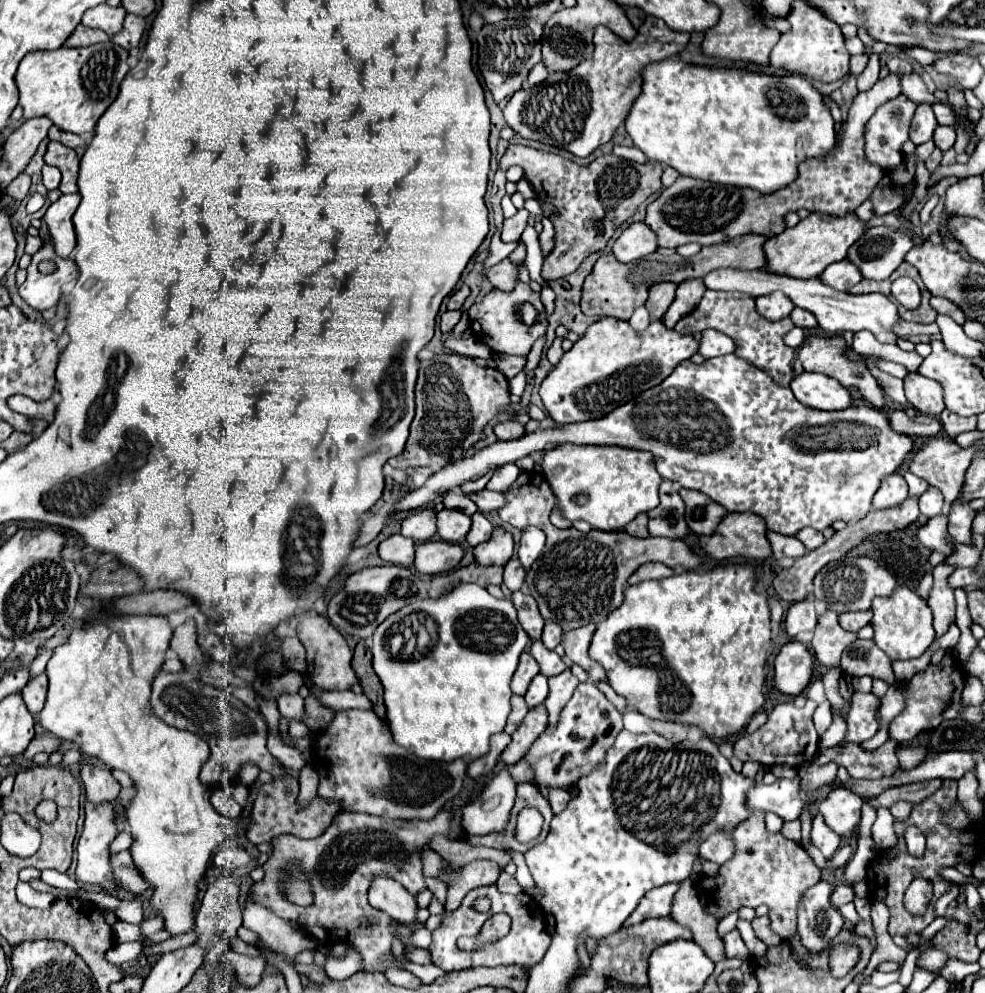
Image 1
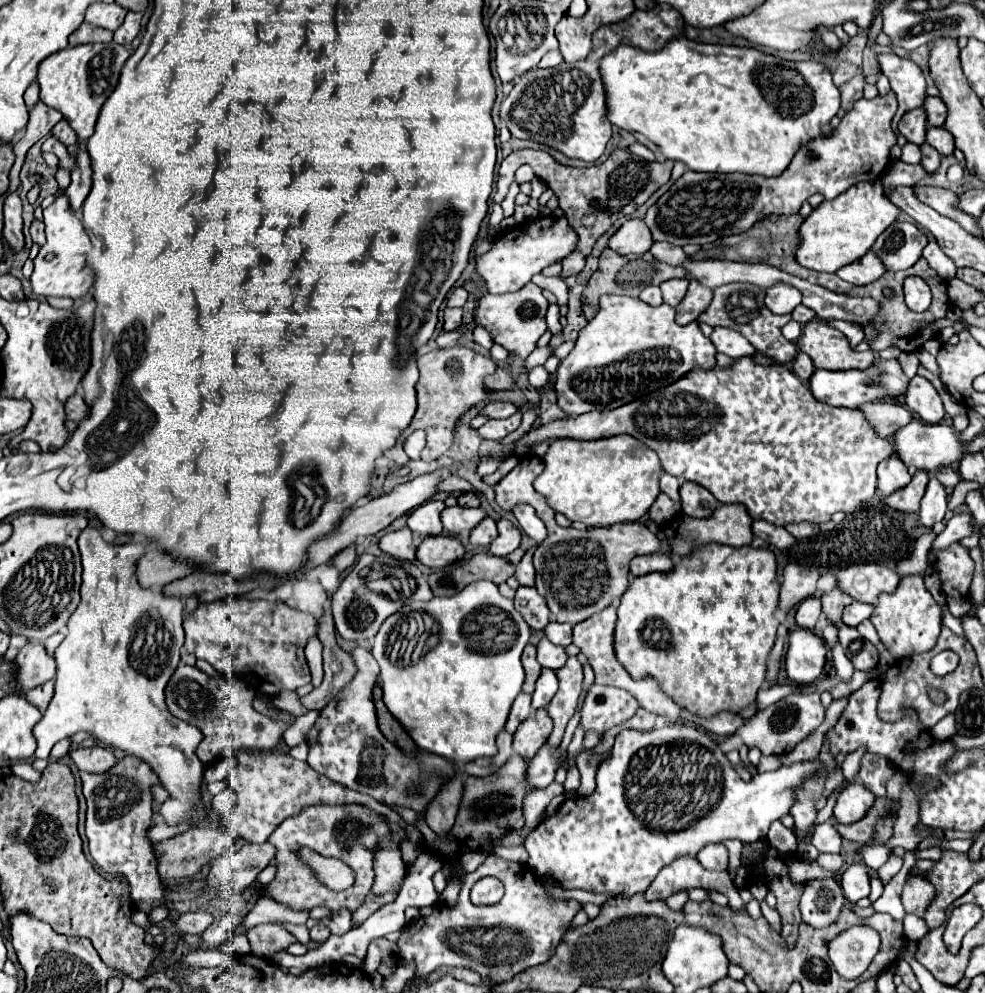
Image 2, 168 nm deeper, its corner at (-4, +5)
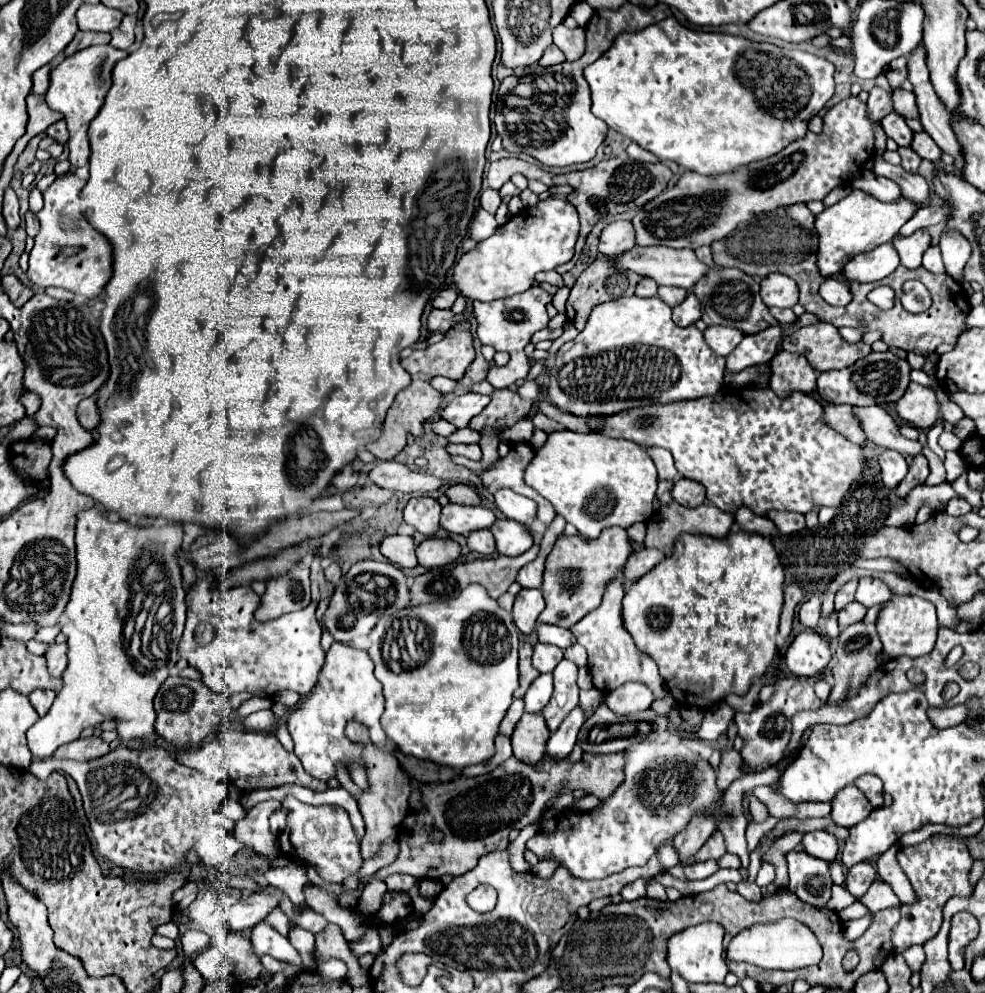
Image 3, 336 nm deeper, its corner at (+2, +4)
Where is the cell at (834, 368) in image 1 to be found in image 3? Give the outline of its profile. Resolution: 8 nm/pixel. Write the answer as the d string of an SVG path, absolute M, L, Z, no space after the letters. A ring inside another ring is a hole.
M823 321L785 335L781 349L789 353L801 353L819 373L849 367L857 359L871 353L871 345L863 341L847 343L839 335L837 327Z

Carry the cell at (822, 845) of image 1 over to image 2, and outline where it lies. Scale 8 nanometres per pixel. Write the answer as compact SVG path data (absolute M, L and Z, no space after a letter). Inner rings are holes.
M825 820L825 822L821 822L821 824L817 824L817 826L813 828L811 842L813 842L813 846L815 846L819 852L839 854L843 838L839 838L839 832L835 830L833 822L831 822L831 820Z

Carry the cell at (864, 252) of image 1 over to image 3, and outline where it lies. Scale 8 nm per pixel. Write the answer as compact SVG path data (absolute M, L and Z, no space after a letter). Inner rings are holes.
M921 229L917 233L913 233L911 237L895 237L893 239L899 257L901 257L901 265L905 265L907 269L917 269L921 267L921 257L927 251L927 247L931 245L931 235Z

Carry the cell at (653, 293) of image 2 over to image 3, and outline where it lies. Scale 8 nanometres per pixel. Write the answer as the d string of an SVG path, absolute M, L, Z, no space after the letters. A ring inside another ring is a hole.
M643 277L643 279L637 283L635 295L637 295L637 297L655 297L655 295L657 295L657 283L655 283L653 279Z

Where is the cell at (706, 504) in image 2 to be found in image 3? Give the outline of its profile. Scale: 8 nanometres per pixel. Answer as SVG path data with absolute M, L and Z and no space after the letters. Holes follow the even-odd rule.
M679 479L671 491L673 499L685 507L699 507L705 503L705 487L691 479Z

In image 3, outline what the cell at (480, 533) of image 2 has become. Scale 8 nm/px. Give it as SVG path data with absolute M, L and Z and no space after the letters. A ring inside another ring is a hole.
M481 529L481 531L473 531L467 537L467 545L471 551L481 553L481 555L493 555L495 553L495 539L491 535L489 529Z

